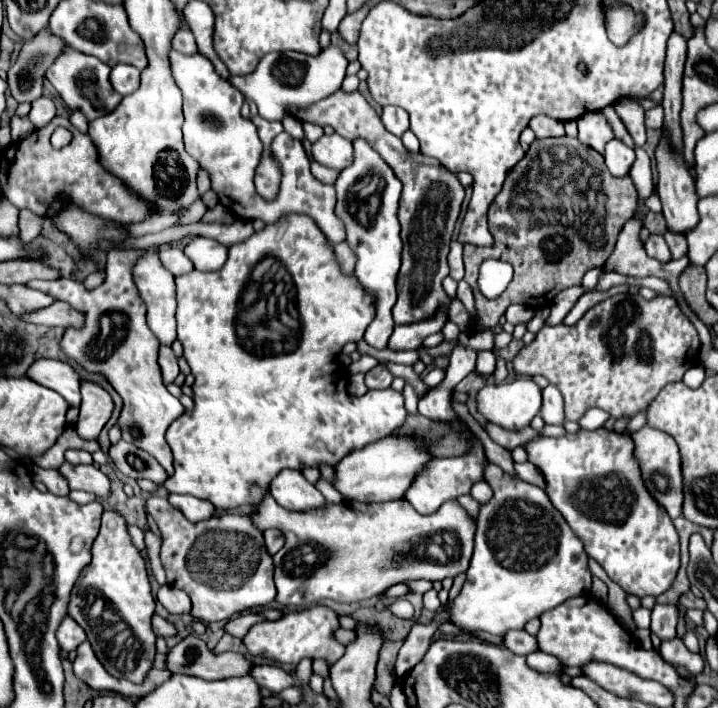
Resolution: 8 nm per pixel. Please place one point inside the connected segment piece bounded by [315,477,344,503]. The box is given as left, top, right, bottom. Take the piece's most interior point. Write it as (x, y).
(331, 495)

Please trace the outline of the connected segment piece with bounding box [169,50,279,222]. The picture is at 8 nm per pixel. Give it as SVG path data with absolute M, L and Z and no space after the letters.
M171 50L169 56L173 78L183 92L183 142L187 154L211 174L211 184L219 194L219 202L229 206L239 218L261 218L265 222L275 222L279 216L277 210L261 210L261 198L253 186L253 174L261 160L261 140L253 122L240 113L245 102L243 94L237 92L229 82L221 80L205 56L185 56L177 50Z

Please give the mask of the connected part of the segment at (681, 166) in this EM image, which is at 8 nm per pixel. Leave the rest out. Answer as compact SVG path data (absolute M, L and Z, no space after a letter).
M661 138L661 144L657 148L657 170L659 170L659 180L657 180L657 192L663 204L663 216L667 220L667 228L675 234L687 234L699 224L699 212L697 212L697 190L691 174L687 172L687 164L677 154L673 148L667 146L667 138Z

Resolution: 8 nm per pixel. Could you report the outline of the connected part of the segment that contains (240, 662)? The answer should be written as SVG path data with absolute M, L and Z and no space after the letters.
M197 636L183 638L167 656L167 668L173 674L193 674L205 680L247 676L253 662L237 652L213 654Z

